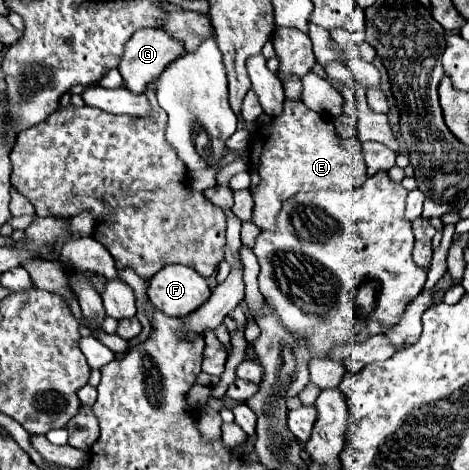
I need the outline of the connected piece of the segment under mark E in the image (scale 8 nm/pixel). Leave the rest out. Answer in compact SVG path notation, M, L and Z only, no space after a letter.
M287 100L283 114L279 118L273 118L273 124L263 126L253 134L249 174L249 192L255 202L251 222L259 230L267 232L275 230L275 220L283 202L293 198L297 192L345 192L359 188L367 180L361 142L357 138L341 138L329 118L307 110L307 106L299 104L299 100Z

